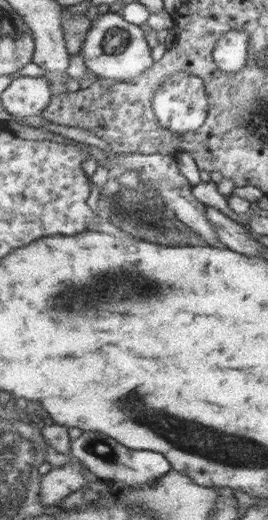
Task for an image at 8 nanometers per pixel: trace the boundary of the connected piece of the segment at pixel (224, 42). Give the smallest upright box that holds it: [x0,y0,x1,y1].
[215,31,251,72]

